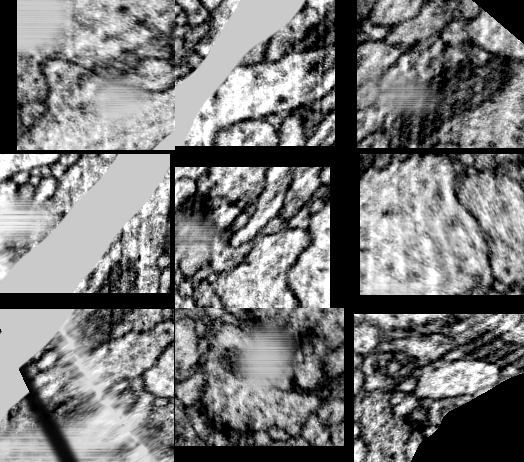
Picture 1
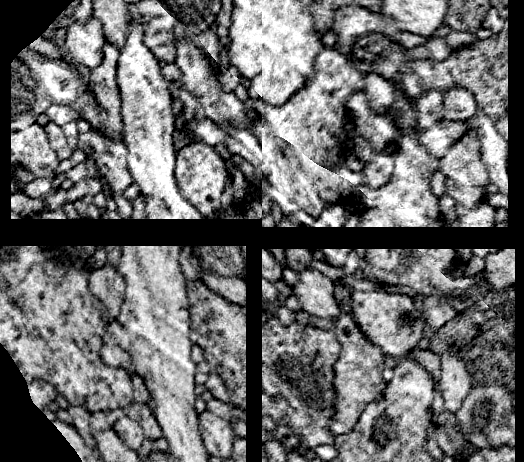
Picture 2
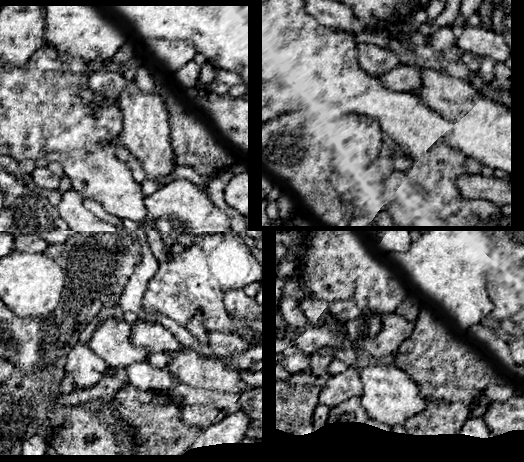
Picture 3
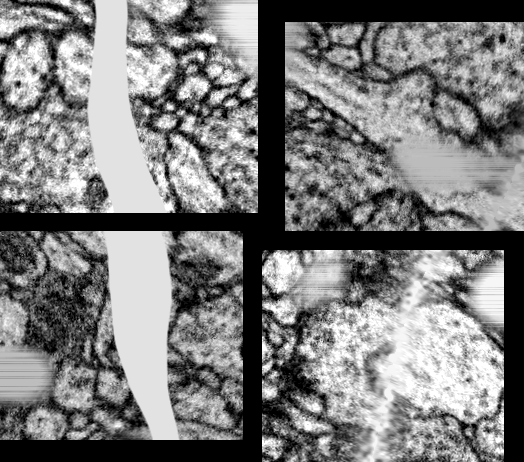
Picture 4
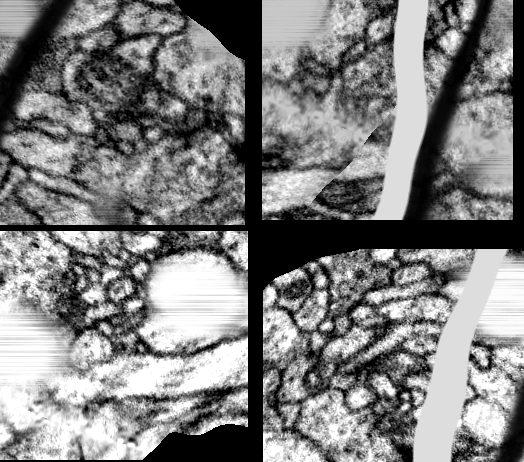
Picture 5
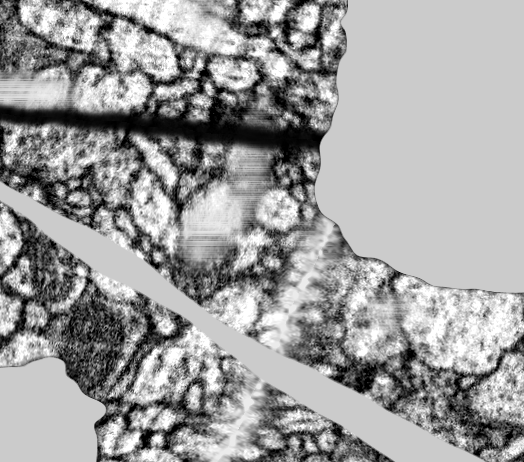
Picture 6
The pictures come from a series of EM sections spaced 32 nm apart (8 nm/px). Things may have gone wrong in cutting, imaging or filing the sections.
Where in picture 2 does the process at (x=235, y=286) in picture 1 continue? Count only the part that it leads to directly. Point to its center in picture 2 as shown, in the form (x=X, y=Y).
(x=303, y=133)

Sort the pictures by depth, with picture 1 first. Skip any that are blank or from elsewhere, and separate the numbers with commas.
1, 2, 4, 3, 5, 6

